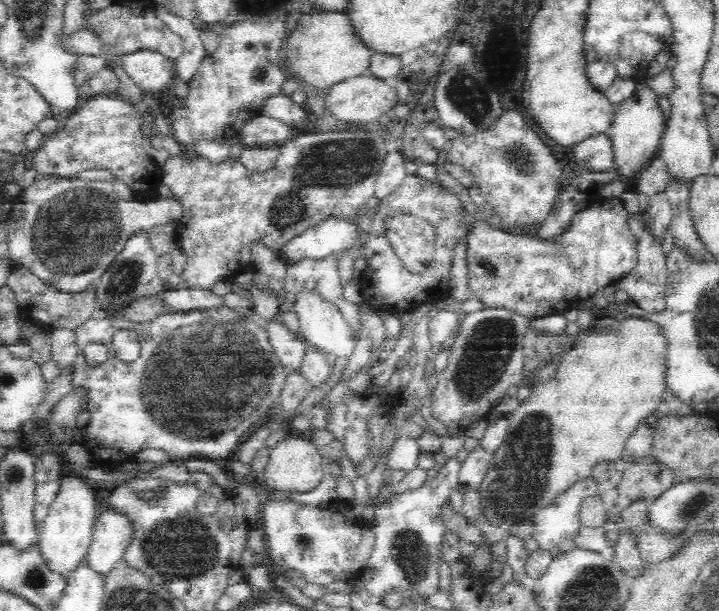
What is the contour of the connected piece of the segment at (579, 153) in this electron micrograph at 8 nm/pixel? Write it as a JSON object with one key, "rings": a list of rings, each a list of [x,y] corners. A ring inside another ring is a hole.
{"rings":[[[600,133],[578,142],[572,146],[572,154],[574,154],[573,161],[578,165],[584,165],[590,172],[606,172],[614,166],[612,143],[606,133]]]}

